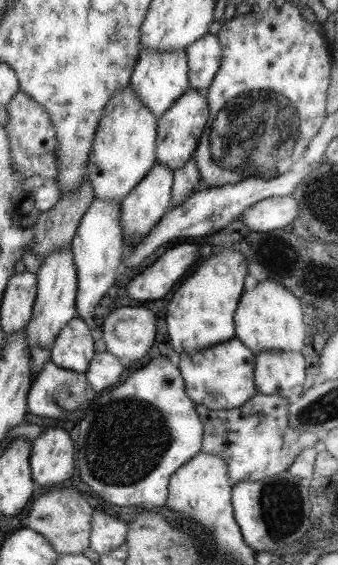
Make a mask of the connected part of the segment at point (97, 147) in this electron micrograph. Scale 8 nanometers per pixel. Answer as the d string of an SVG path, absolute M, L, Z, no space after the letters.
M128 86L107 100L86 164L86 177L94 199L120 201L149 173L156 163L156 129L155 116L135 98L133 89Z

